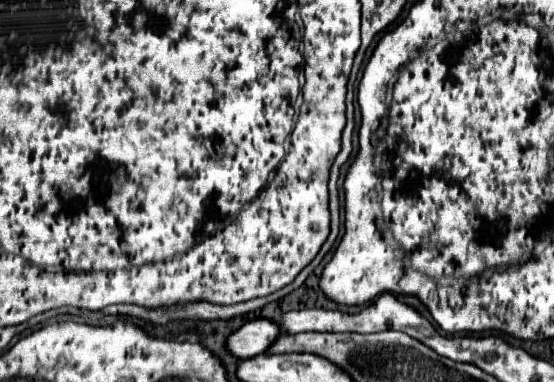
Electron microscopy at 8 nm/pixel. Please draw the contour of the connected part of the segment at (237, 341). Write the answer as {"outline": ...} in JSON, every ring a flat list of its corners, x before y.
{"outline":[[265,318,245,322,239,330,235,330,227,338,227,352,233,354,239,360,253,358,257,354,263,354,267,346,279,336,279,328,275,322,269,322]]}

